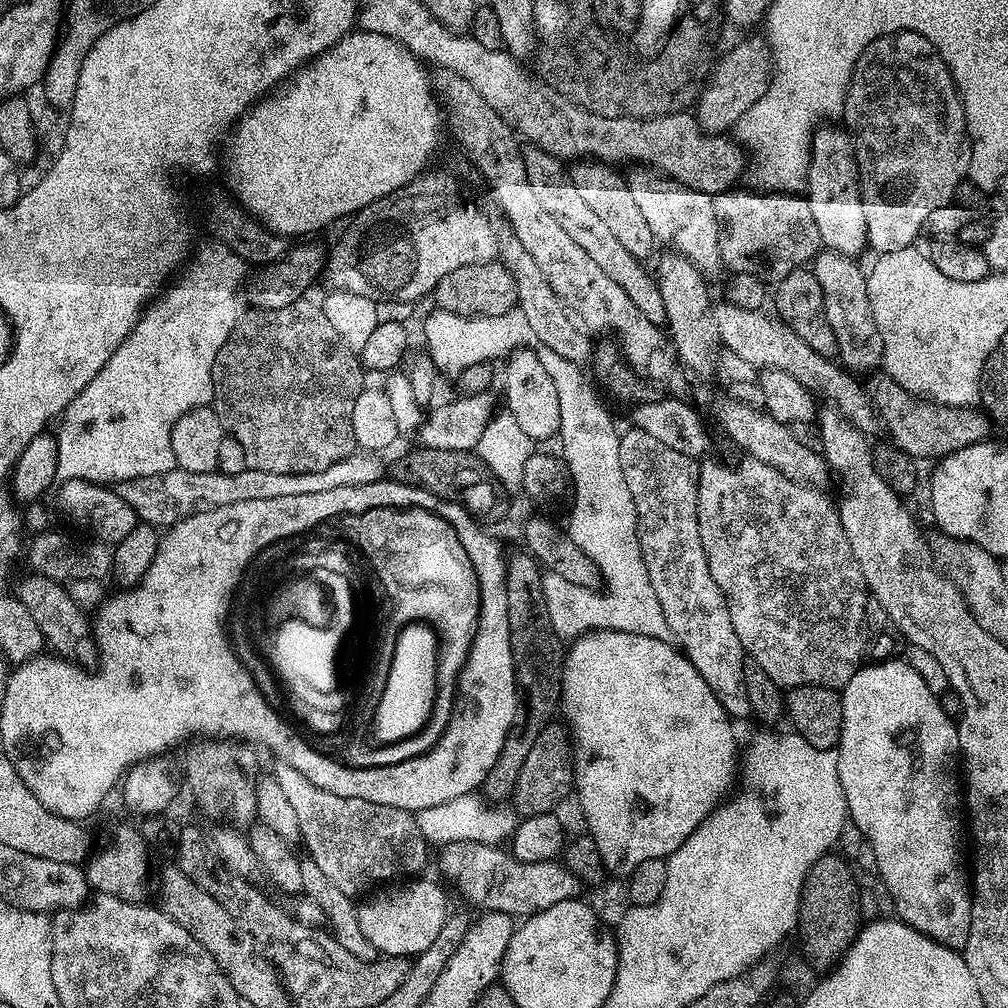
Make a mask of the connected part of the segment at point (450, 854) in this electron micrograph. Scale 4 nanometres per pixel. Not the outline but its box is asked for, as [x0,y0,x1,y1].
[440,840,578,918]

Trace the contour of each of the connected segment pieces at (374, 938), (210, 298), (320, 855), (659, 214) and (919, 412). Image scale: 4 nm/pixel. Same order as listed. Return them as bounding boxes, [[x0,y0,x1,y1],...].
[[357,878,450,958],[56,243,245,486],[274,763,430,898],[632,178,720,270],[870,374,994,462]]

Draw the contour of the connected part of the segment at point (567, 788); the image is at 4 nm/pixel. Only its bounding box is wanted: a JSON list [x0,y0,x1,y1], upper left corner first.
[510,722,574,817]

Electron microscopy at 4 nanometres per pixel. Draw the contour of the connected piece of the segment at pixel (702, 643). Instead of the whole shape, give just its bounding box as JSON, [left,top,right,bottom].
[618,428,752,718]

